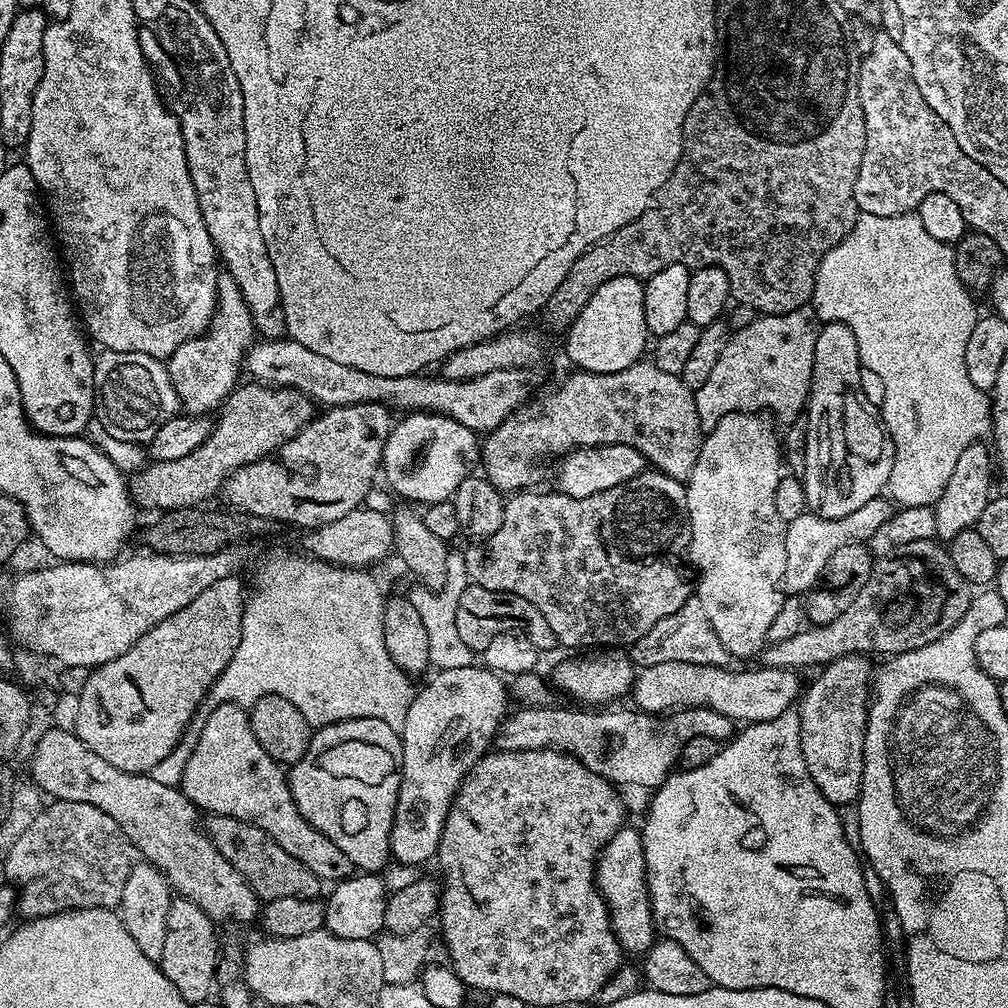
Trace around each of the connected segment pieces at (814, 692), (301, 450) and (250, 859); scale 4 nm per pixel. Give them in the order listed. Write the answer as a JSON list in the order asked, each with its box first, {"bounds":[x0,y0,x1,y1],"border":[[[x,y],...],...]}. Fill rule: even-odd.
[{"bounds":[798,655,874,806],"border":[[[867,655],[843,656],[831,660],[819,669],[816,681],[803,689],[798,700],[798,731],[802,758],[806,758],[806,770],[810,770],[810,778],[814,778],[814,786],[822,792],[822,798],[837,806],[855,805],[860,794],[862,782],[862,766],[864,765],[864,739],[866,738],[866,722],[870,689],[874,679],[874,664]]]},{"bounds":[222,402,394,530],"border":[[[366,402],[365,404],[351,404],[350,406],[338,406],[337,408],[329,408],[321,411],[319,414],[313,416],[312,421],[302,429],[294,438],[290,438],[290,442],[286,442],[276,452],[270,456],[263,456],[256,462],[250,462],[246,466],[242,466],[238,470],[234,470],[228,475],[224,482],[222,489],[222,496],[228,499],[227,507],[237,512],[249,512],[255,516],[265,516],[271,520],[276,520],[282,526],[293,524],[299,530],[311,530],[313,528],[321,528],[330,522],[338,522],[338,518],[350,514],[350,510],[361,507],[365,503],[364,500],[368,496],[368,491],[372,488],[372,483],[378,480],[378,473],[382,468],[382,461],[384,459],[384,447],[388,441],[388,436],[392,432],[394,423],[393,413],[387,408],[385,404],[375,404],[374,402]]]},{"bounds":[206,815,321,901],"border":[[[209,815],[206,831],[208,839],[222,854],[222,858],[226,858],[226,862],[230,862],[230,866],[234,866],[234,870],[238,870],[238,874],[242,874],[246,882],[250,882],[254,894],[260,897],[261,901],[295,896],[316,898],[321,895],[321,880],[310,870],[306,870],[306,866],[302,866],[298,858],[286,854],[286,850],[282,850],[282,846],[278,846],[278,842],[274,842],[274,838],[270,838],[270,834],[263,832],[258,826],[242,822],[238,818]]]}]

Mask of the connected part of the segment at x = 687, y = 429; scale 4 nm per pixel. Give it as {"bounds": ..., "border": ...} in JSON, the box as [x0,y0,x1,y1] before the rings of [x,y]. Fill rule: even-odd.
{"bounds":[482,362,702,494],"border":[[[655,362],[632,364],[621,372],[573,373],[549,392],[534,396],[527,406],[483,437],[482,472],[496,489],[505,494],[531,489],[539,485],[543,460],[555,461],[575,448],[598,448],[602,444],[634,446],[645,461],[660,460],[659,471],[670,478],[681,482],[690,478],[694,462],[698,462],[702,429],[695,391],[685,380],[658,370]]]}

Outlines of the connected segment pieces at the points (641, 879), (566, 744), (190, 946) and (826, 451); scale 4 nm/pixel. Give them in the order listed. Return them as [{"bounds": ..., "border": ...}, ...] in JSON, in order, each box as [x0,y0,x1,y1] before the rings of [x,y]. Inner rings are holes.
[{"bounds":[596,826,658,954],"border":[[[622,826],[617,830],[596,859],[596,889],[608,903],[612,929],[621,949],[625,953],[644,954],[657,942],[658,929],[656,921],[652,919],[652,899],[648,897],[648,871],[640,832],[628,827]]]},{"bounds":[494,706,734,790],"border":[[[572,706],[576,708],[552,707],[517,707],[517,712],[515,709],[500,725],[500,730],[494,741],[495,747],[501,752],[554,748],[557,752],[567,752],[568,755],[576,757],[594,774],[611,780],[617,786],[629,784],[632,788],[655,790],[672,775],[680,759],[682,746],[686,742],[690,742],[690,738],[705,736],[717,742],[727,742],[734,735],[734,722],[730,718],[726,718],[726,714],[718,714],[709,708],[685,708],[673,711],[667,718],[661,718],[659,715],[639,710],[608,712],[612,710],[585,710],[580,706]]]},{"bounds":[158,898,221,1006],"border":[[[183,898],[173,899],[170,914],[166,914],[166,946],[162,949],[162,958],[158,965],[174,986],[174,990],[178,990],[182,998],[186,998],[189,1006],[196,1006],[208,995],[213,995],[216,986],[216,962],[220,959],[221,949],[221,945],[216,944],[216,928],[214,921],[202,909],[194,906],[194,902]]]},{"bounds":[802,322,894,520],"border":[[[834,322],[833,324],[825,323],[818,334],[818,342],[814,342],[812,389],[808,391],[808,403],[806,405],[808,429],[806,430],[806,464],[805,470],[802,473],[802,483],[807,511],[815,512],[816,515],[827,520],[841,520],[842,518],[846,518],[850,514],[854,514],[854,510],[860,509],[861,506],[866,506],[866,502],[870,502],[876,496],[881,495],[887,489],[890,470],[894,470],[894,442],[890,438],[888,431],[884,428],[883,419],[878,415],[878,408],[871,405],[862,392],[861,375],[862,365],[860,355],[858,354],[858,342],[854,338],[854,330],[850,330],[850,326],[846,326],[842,322]]]}]

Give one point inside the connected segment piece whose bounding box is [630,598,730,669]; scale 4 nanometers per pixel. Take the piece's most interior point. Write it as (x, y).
(686, 636)

